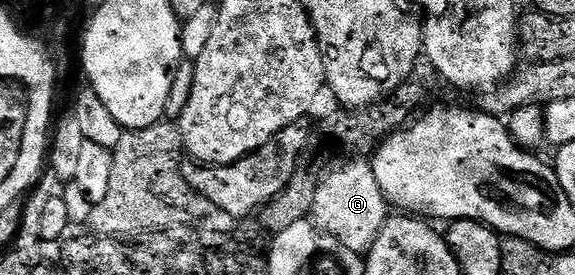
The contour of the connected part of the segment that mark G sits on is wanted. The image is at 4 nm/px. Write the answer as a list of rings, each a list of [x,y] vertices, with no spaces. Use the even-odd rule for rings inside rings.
[[[365,159],[350,161],[352,162],[328,176],[326,174],[320,180],[309,217],[319,232],[337,239],[349,250],[363,253],[370,248],[376,235],[383,229],[389,216],[389,206],[377,186],[370,162]]]

